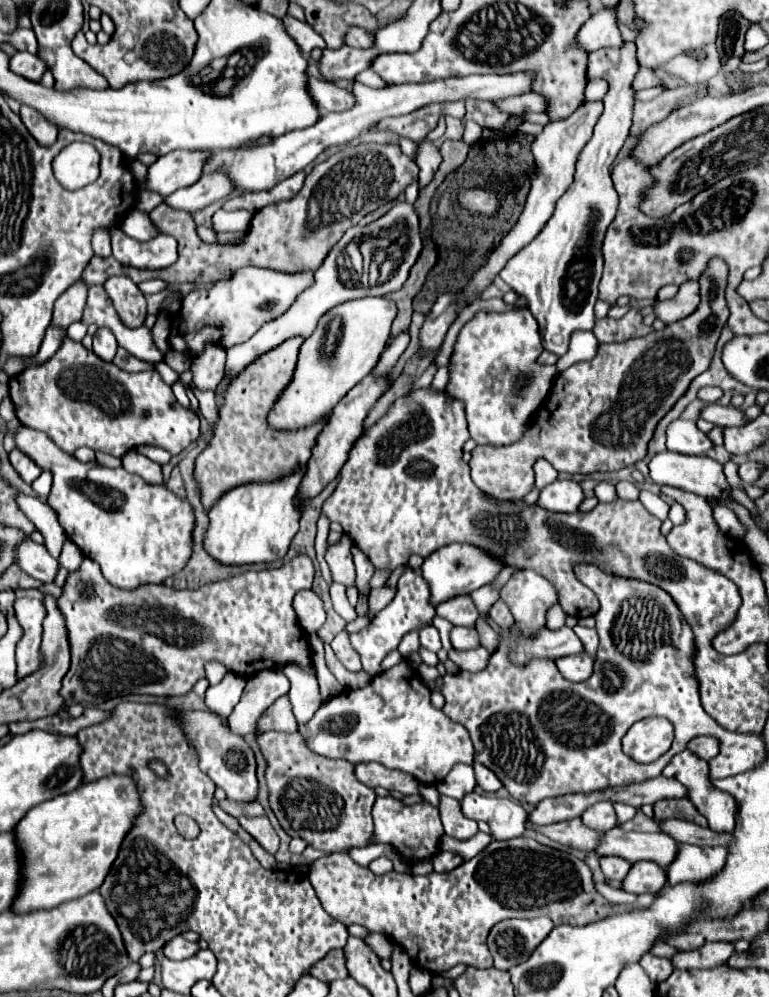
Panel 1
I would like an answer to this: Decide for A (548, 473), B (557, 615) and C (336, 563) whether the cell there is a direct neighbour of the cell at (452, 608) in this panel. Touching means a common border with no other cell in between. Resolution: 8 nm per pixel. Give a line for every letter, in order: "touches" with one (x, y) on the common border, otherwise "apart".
A: apart
B: apart
C: apart

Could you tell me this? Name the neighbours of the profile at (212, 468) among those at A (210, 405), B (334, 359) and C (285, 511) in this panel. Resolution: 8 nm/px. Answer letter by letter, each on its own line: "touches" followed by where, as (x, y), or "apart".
A: touches (217, 418)
B: touches (279, 396)
C: touches (254, 482)

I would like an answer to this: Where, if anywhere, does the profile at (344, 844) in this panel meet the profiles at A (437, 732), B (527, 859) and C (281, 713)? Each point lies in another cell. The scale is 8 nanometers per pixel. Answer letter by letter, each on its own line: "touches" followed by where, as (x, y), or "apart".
A: touches (320, 754)
B: touches (338, 852)
C: touches (277, 731)

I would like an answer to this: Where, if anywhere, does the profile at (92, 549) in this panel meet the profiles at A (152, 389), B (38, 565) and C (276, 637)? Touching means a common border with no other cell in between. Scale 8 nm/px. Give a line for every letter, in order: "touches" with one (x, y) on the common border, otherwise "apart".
A: touches (48, 435)
B: apart
C: touches (112, 583)

